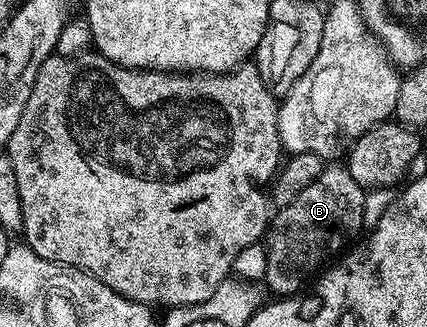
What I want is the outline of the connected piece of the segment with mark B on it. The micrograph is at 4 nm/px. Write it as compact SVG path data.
M335 166L324 167L323 173L309 182L309 186L305 186L305 190L301 190L293 202L278 209L270 217L265 233L265 284L268 289L271 287L275 291L276 297L296 295L304 287L302 284L306 276L314 277L328 261L338 257L364 231L362 210L365 189L353 182L353 174L349 174L345 166L331 167Z

